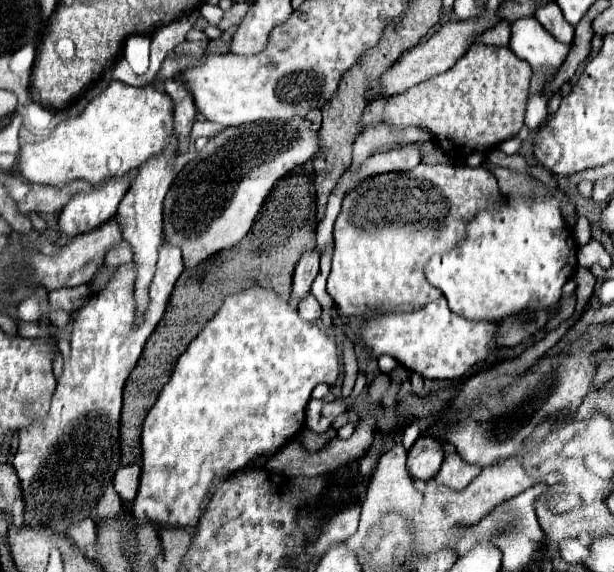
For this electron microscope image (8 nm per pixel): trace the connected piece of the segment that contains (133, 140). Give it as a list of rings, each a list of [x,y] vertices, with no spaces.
[[[112,81],[80,115],[58,123],[48,139],[24,143],[16,167],[28,183],[64,185],[72,179],[82,179],[96,185],[138,169],[144,161],[162,151],[172,137],[172,99],[164,91],[154,85],[130,87]]]

